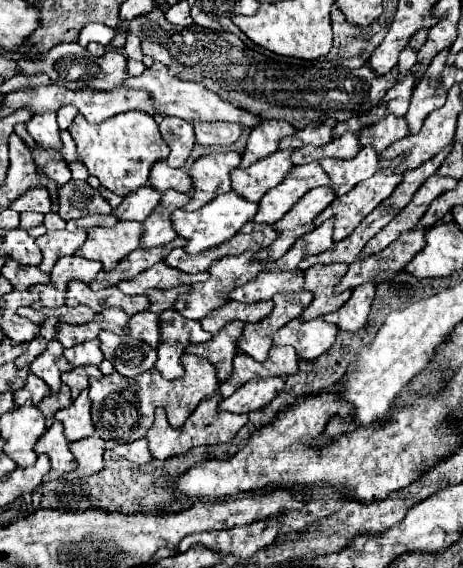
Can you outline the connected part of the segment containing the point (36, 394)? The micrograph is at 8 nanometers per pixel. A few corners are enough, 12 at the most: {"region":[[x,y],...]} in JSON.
{"region":[[29,373],[25,389],[33,405],[51,393],[49,385]]}

